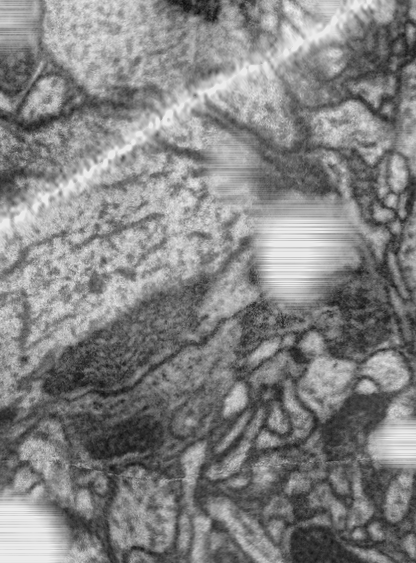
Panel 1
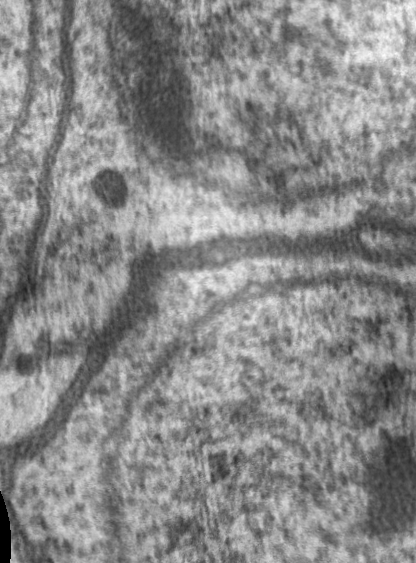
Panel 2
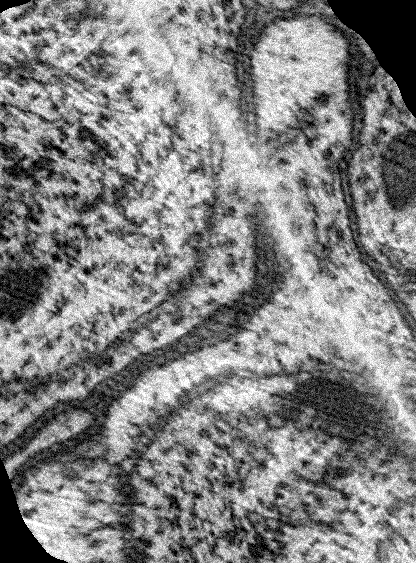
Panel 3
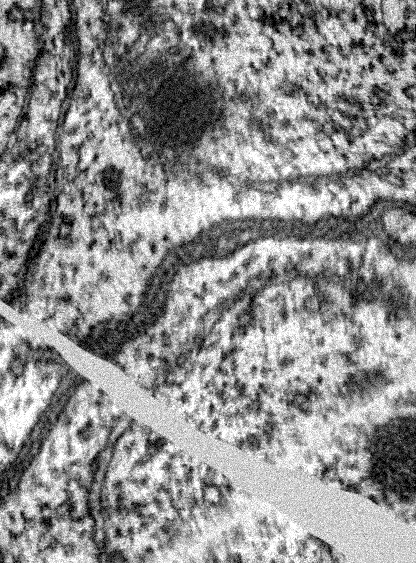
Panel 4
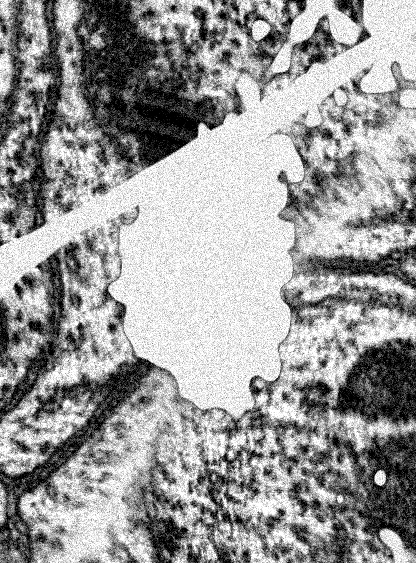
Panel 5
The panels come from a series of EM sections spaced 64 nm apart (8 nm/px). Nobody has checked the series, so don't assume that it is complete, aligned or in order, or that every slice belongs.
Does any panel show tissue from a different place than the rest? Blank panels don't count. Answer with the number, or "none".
1

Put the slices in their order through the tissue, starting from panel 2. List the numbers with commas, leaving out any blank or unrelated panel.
2, 3, 4, 5

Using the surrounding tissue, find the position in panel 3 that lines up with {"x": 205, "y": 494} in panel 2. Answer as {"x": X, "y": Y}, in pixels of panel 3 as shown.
{"x": 99, "y": 111}

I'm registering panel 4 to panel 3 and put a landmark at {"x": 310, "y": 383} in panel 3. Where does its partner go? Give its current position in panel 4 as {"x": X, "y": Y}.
{"x": 180, "y": 136}

